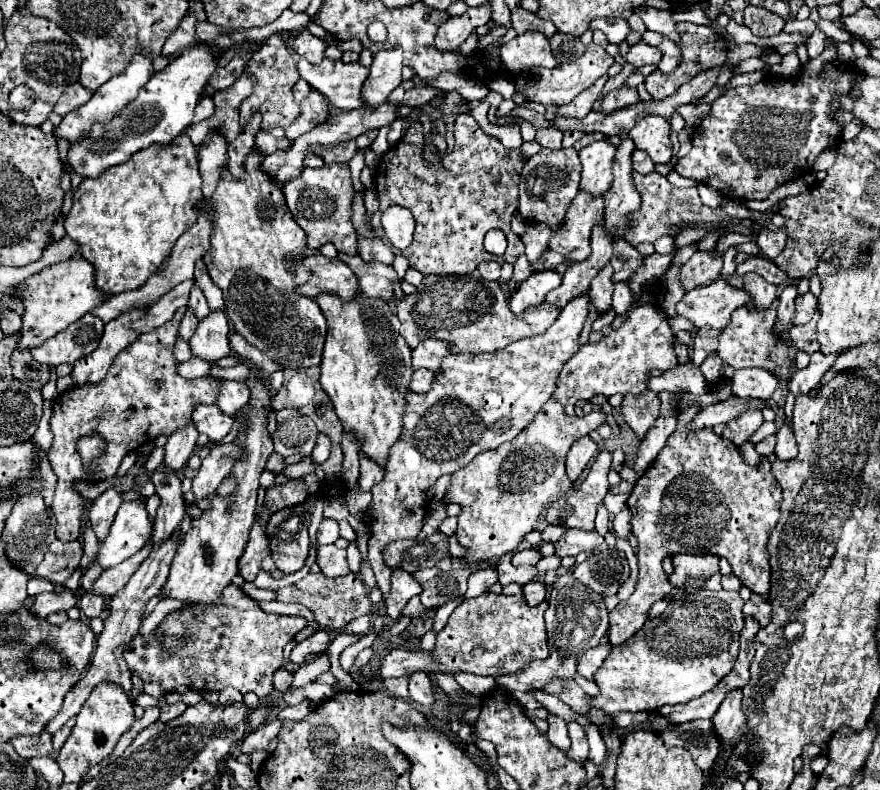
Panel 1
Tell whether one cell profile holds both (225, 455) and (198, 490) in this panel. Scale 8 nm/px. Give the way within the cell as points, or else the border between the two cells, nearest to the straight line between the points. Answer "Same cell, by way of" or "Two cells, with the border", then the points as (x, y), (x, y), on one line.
Same cell, by way of (215, 475)

